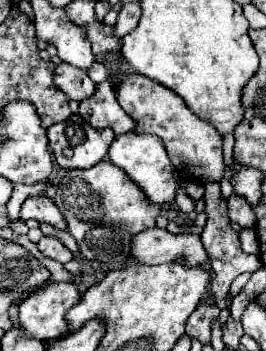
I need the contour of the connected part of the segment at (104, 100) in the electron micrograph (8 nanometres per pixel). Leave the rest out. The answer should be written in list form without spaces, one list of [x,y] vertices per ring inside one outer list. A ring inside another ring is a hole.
[[[110,82],[98,84],[96,92],[80,102],[78,114],[96,130],[112,128],[118,136],[134,130],[134,122],[128,118],[128,114],[124,114],[124,110],[120,110]]]

